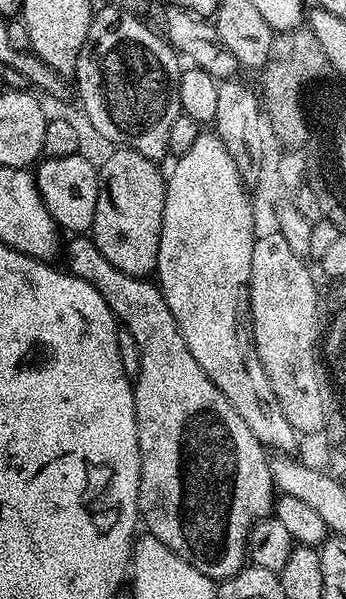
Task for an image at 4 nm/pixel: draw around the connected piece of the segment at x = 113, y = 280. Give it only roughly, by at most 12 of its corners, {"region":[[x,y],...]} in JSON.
{"region":[[67,271],[138,342],[138,506],[214,582],[273,511],[269,453],[151,279]]}

